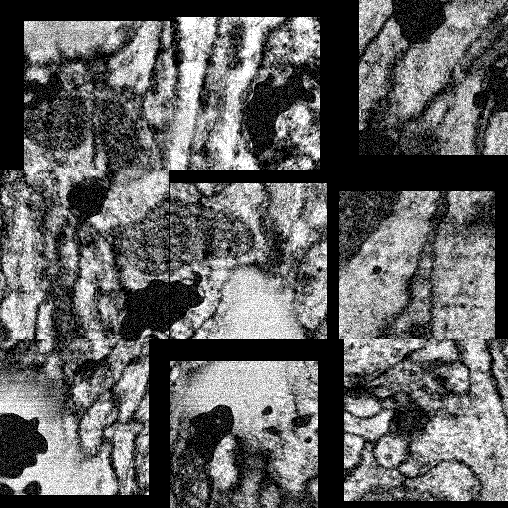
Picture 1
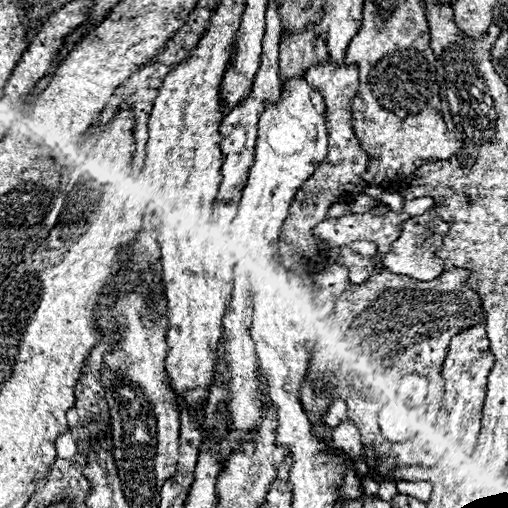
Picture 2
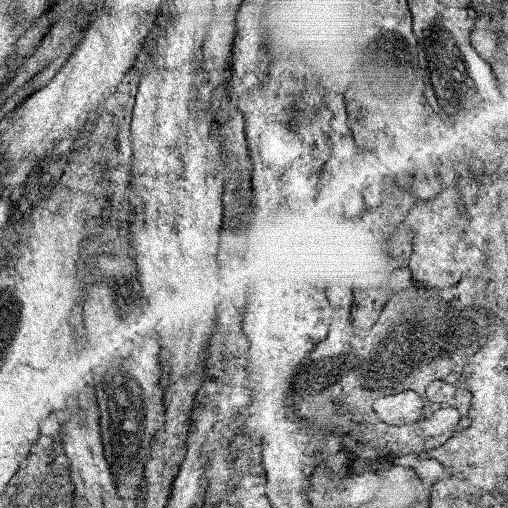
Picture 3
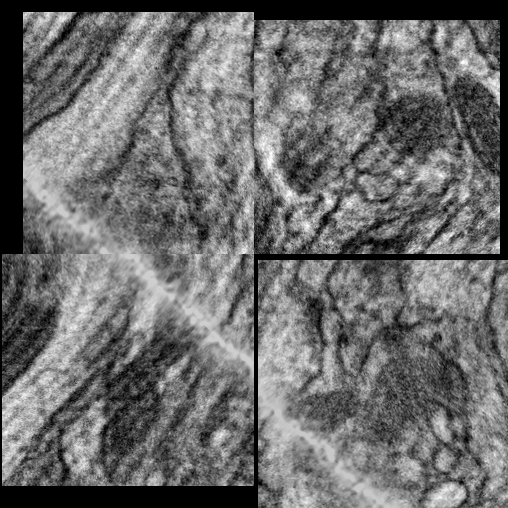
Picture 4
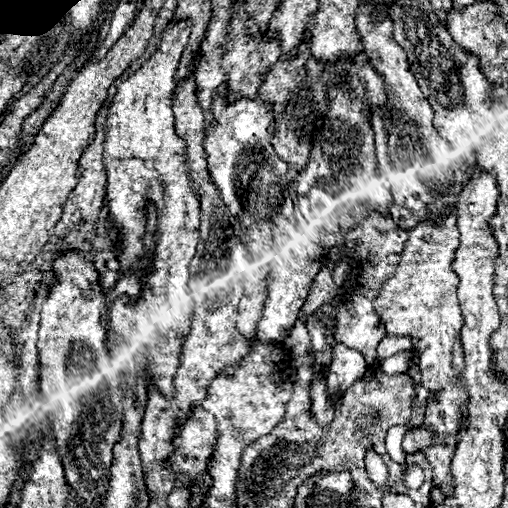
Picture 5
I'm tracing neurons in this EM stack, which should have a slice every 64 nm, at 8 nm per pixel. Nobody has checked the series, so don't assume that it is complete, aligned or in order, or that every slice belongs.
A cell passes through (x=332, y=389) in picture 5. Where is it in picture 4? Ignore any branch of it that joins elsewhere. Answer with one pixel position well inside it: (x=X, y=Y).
(x=370, y=327)

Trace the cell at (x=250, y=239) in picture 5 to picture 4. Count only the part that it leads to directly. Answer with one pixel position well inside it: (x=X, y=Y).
(x=296, y=164)

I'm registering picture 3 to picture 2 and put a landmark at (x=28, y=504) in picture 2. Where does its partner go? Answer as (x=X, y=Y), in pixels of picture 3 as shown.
(x=11, y=478)

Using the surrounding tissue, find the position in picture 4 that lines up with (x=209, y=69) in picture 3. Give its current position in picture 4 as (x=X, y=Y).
(x=252, y=99)

